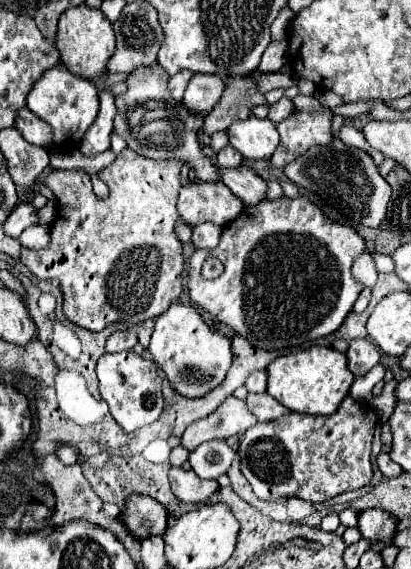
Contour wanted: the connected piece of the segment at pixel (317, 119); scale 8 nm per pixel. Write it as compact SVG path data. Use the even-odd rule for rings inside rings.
M295 110L285 122L277 124L281 134L279 148L271 156L271 166L275 170L283 170L287 162L295 160L299 154L305 154L311 146L327 146L331 142L331 114L329 110L323 114L309 114ZM287 120L293 120L287 124Z

